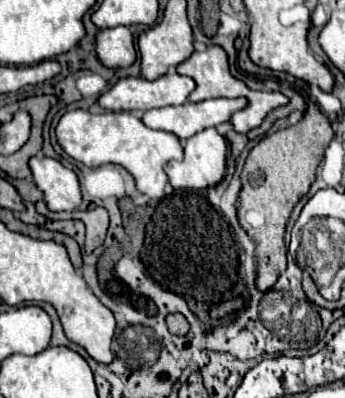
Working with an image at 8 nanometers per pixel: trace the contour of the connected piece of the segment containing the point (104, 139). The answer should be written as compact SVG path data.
M73 109L59 119L55 135L63 151L87 167L101 167L107 163L125 167L133 175L139 193L155 201L161 201L165 197L167 185L167 175L163 171L165 163L171 159L183 159L183 147L173 133L149 129L147 125L143 125L141 119L133 117L127 111L119 113L109 111L93 115L83 109Z

